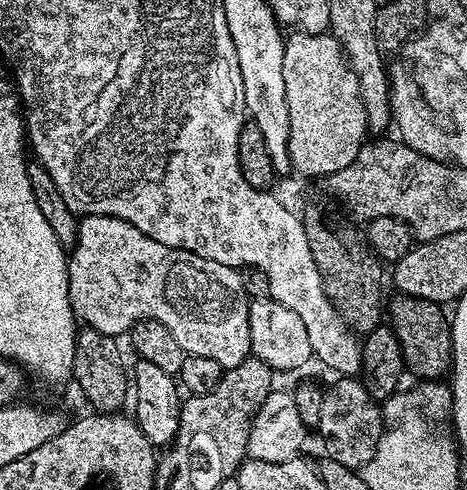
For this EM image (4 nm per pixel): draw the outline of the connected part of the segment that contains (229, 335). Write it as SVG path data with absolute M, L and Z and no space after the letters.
M84 216L79 221L76 243L67 259L67 286L69 303L86 328L118 338L119 333L126 334L138 321L156 321L173 331L173 339L181 343L184 354L205 355L205 359L215 360L224 370L237 367L237 363L251 356L251 301L243 286L242 272L184 249L165 247L165 243L149 239L137 227L116 217Z

